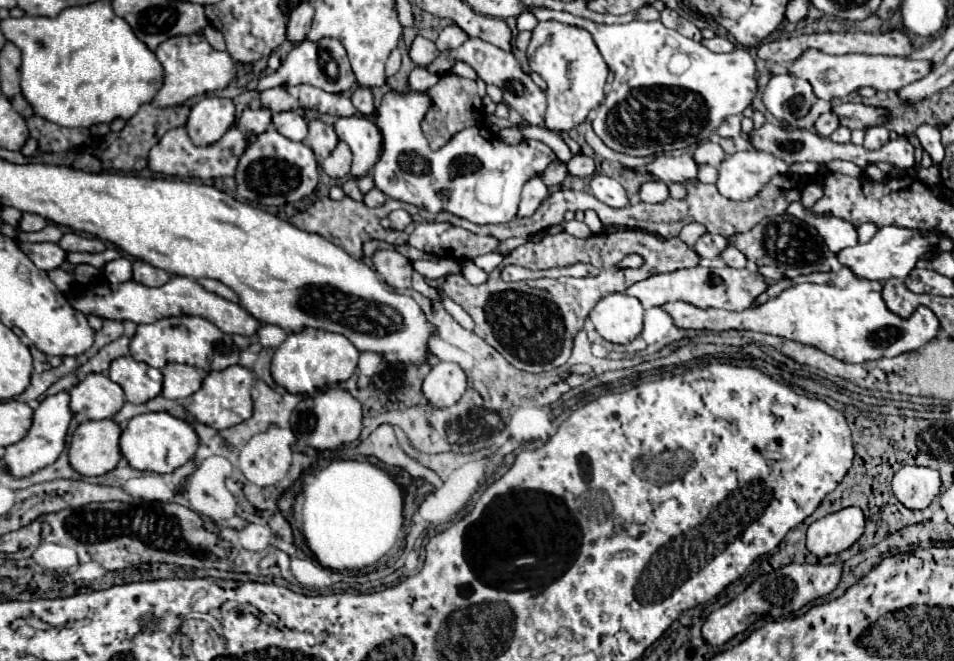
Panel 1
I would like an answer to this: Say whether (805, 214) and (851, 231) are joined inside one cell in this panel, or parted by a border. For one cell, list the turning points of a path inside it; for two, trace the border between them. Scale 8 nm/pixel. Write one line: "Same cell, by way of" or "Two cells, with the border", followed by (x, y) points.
Same cell, by way of (829, 231)

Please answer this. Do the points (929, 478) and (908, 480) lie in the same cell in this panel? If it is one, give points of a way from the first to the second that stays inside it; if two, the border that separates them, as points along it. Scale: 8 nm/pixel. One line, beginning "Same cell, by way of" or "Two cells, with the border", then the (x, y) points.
Same cell, by way of (919, 480)

